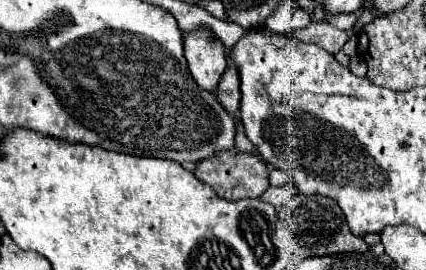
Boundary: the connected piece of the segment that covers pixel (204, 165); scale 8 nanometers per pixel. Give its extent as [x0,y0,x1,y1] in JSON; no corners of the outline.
[194,149,270,201]

